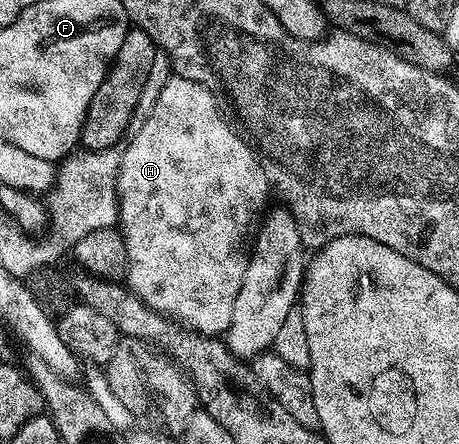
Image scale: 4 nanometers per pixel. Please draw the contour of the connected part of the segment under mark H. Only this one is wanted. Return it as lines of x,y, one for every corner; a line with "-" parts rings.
172,74
171,79
165,81
165,89
161,89
161,97
157,97
157,105
153,105
153,113
149,113
141,129
134,131
123,147
119,170
119,221
117,224
118,230
123,232
123,240
129,253
126,286
130,287
134,295
141,297
145,305
149,305
155,311
160,311
161,314
174,319
176,323
192,331
198,331
200,335
212,337
219,337
226,333
233,321
233,305
237,302
241,280
245,278
247,262
251,259
255,233
269,207
269,202
267,203
269,184
265,177
265,169
259,164
258,154
253,150
252,144
230,122
227,124
223,120
219,107
221,108
221,103
216,95
197,81
189,81
177,74

